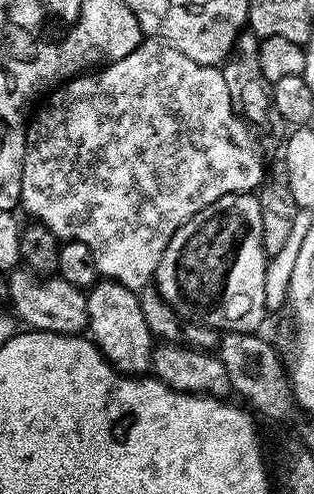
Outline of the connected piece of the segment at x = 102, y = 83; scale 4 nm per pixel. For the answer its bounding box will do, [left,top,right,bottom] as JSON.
[21,38,264,292]

